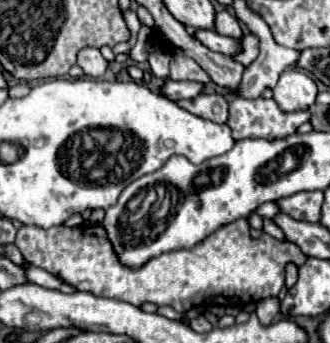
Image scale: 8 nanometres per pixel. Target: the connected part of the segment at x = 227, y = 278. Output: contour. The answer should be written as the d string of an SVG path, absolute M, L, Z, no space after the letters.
M238 219L218 229L210 235L210 239L198 243L198 247L160 255L138 271L130 271L118 263L102 225L64 225L50 229L22 225L18 229L16 247L30 265L50 271L66 283L72 283L78 291L90 291L98 297L112 297L132 305L140 305L144 301L170 305L178 313L204 303L226 307L232 303L246 305L266 297L276 297L284 287L286 265L294 263L296 267L302 267L308 259L308 255L304 255L302 249L286 237L278 241L262 233L258 239L252 239L246 219Z

